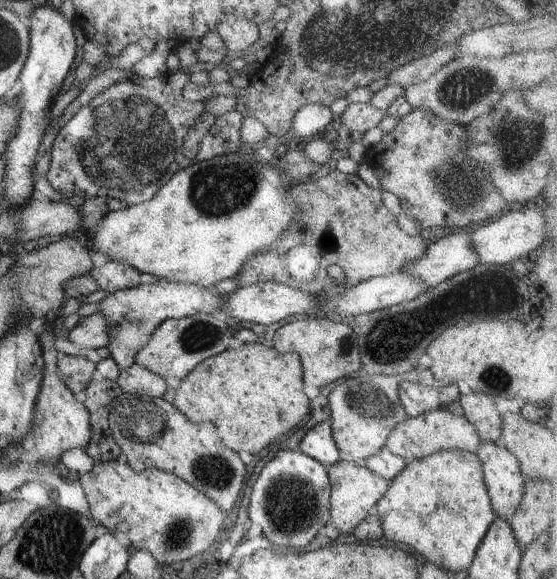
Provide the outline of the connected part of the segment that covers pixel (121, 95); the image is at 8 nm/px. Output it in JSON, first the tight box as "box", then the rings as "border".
{"box":[45,71,249,207],"border":[[[168,71],[153,79],[133,75],[95,96],[89,104],[79,108],[79,112],[59,128],[57,138],[50,149],[51,166],[45,177],[47,182],[67,198],[78,196],[84,200],[102,197],[107,200],[118,200],[120,205],[129,207],[152,200],[155,194],[169,182],[172,175],[183,168],[215,156],[249,148],[239,138],[244,117],[236,110],[216,116],[213,127],[209,128],[208,135],[201,140],[198,152],[193,159],[189,160],[182,155],[183,140],[187,132],[195,126],[201,114],[206,112],[204,101],[187,101],[182,96],[183,88],[188,82],[189,74],[184,71],[178,71],[175,74]]]}

